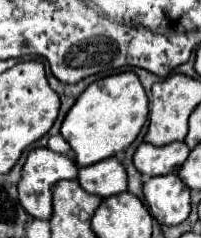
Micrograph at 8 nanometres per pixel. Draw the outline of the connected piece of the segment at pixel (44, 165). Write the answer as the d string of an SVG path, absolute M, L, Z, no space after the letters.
M35 147L29 151L23 165L23 177L19 181L19 201L31 217L51 217L51 189L61 179L77 179L77 163L63 153L55 153L47 147Z

